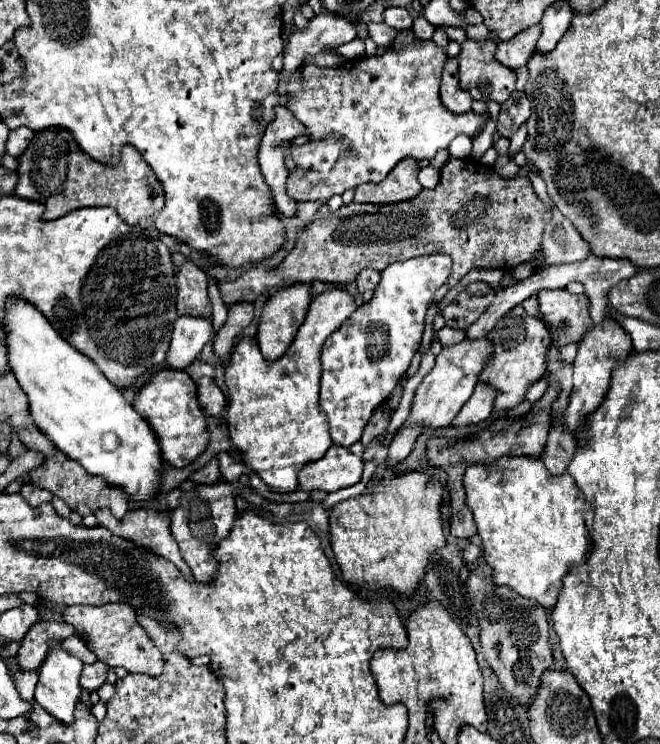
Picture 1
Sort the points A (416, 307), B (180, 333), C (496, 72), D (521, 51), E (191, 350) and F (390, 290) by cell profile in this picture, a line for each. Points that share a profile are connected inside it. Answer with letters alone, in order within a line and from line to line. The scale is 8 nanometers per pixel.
A F
B E
C
D

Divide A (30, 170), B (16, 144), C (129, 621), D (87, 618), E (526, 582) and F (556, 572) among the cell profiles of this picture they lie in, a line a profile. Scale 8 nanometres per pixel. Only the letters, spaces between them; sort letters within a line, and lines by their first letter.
A
B
C D
E F

